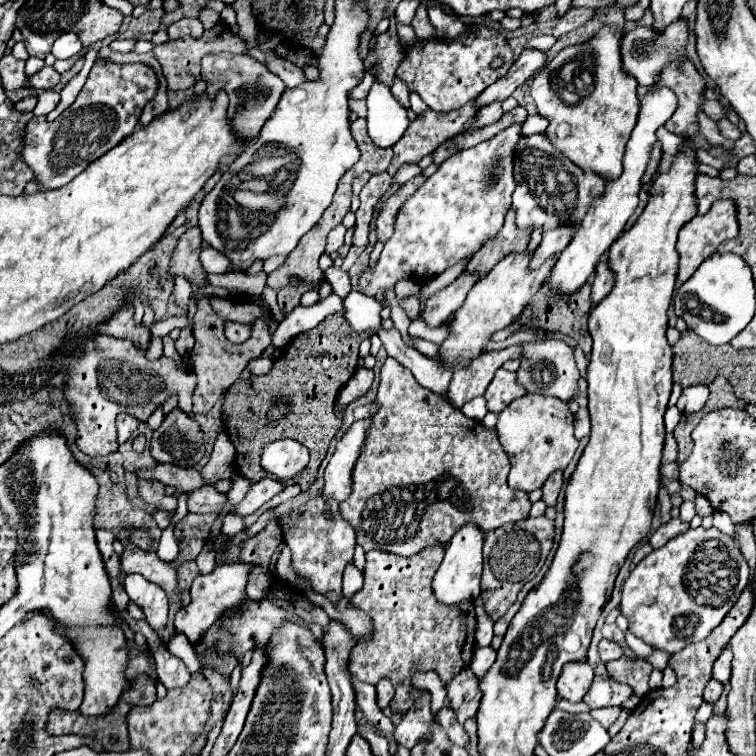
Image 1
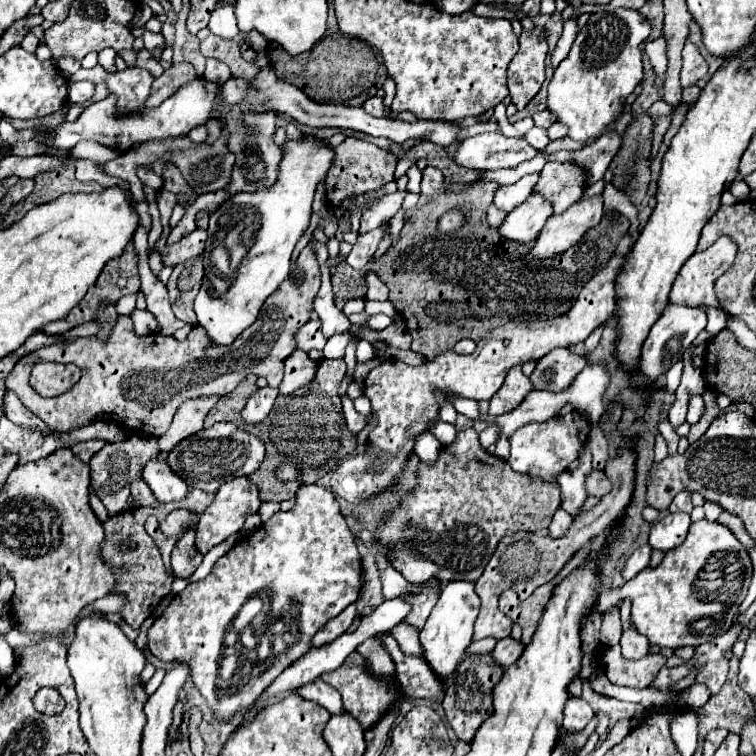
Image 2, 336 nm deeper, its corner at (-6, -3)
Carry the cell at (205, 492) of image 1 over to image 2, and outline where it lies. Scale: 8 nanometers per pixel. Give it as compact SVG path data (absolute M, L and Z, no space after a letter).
M164 459L148 461L142 467L142 479L148 483L148 487L152 489L154 497L160 503L180 501L188 493L186 483L176 473L172 473L172 469L166 465Z

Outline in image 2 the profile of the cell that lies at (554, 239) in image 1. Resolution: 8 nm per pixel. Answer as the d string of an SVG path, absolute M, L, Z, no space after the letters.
M610 131L610 133L604 133L596 143L580 151L558 151L552 155L546 155L546 161L574 161L592 175L592 183L594 183L604 177L604 171L608 169L612 157L618 153L620 145L622 145L620 133Z

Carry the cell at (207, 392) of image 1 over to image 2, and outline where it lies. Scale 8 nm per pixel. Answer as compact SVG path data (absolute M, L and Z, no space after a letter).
M200 397L200 399L186 401L178 409L170 429L162 437L158 437L160 453L170 453L170 449L174 449L174 445L178 445L178 441L198 433L202 429L204 417L216 405L216 401L218 401L218 397Z

